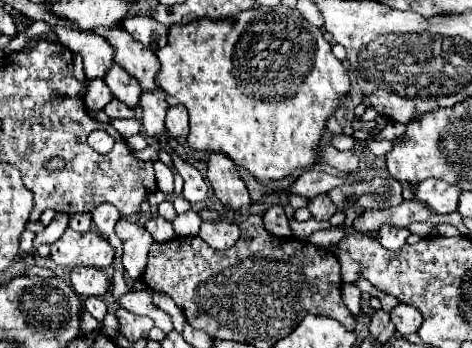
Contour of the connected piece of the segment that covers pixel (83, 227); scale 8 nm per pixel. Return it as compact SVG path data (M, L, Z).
M90 213L70 217L70 227L72 227L72 229L76 229L76 231L88 231L88 229L90 229L90 225L92 225Z

